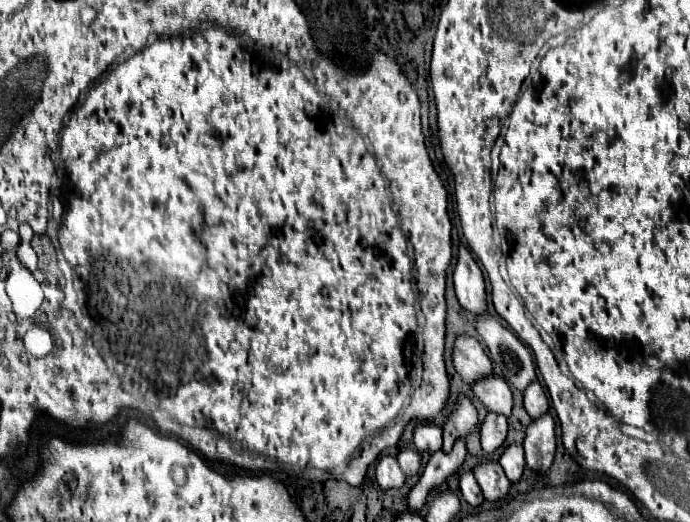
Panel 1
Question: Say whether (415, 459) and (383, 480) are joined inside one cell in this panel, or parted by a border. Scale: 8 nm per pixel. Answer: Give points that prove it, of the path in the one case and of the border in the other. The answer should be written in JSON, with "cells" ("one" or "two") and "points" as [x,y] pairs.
{"cells":"two","points":[[395,453],[397,460],[399,461],[399,466],[401,466],[401,470],[403,470],[403,472],[408,477]]}

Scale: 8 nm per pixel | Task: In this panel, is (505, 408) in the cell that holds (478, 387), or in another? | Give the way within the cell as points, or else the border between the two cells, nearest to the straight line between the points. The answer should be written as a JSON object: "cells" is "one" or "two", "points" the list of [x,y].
{"cells":"one","points":[[493,398]]}

